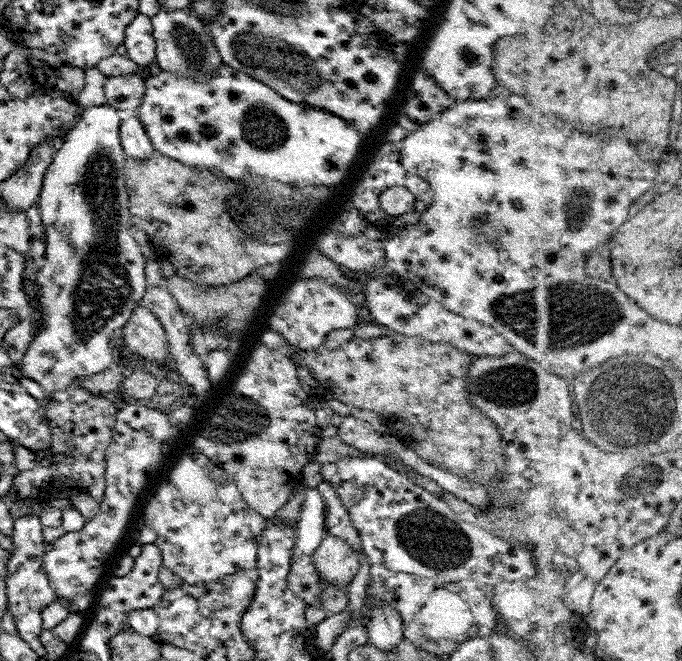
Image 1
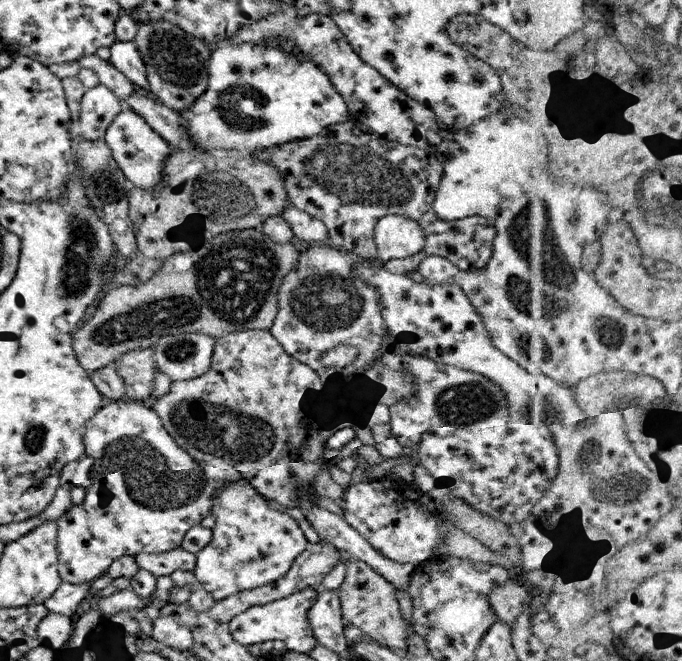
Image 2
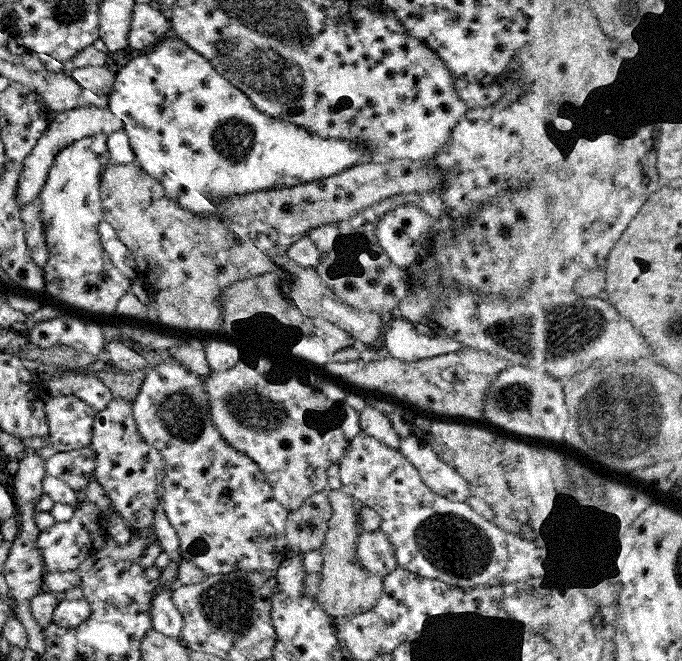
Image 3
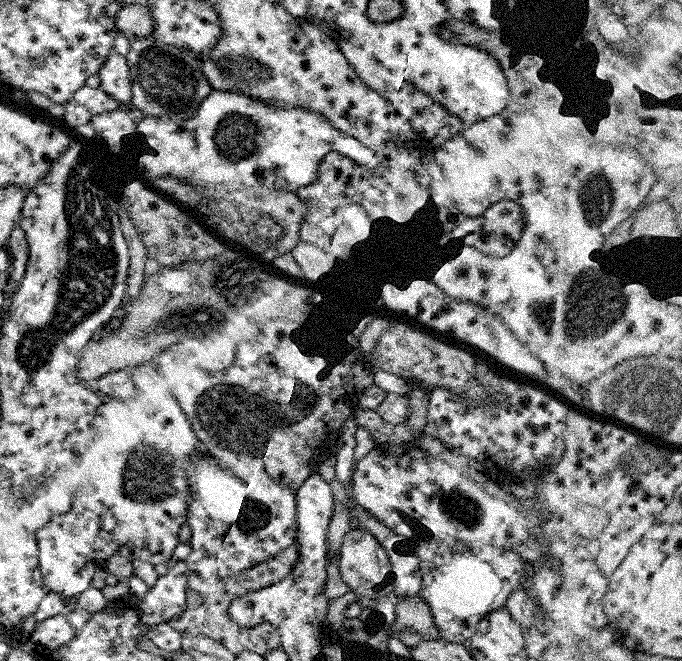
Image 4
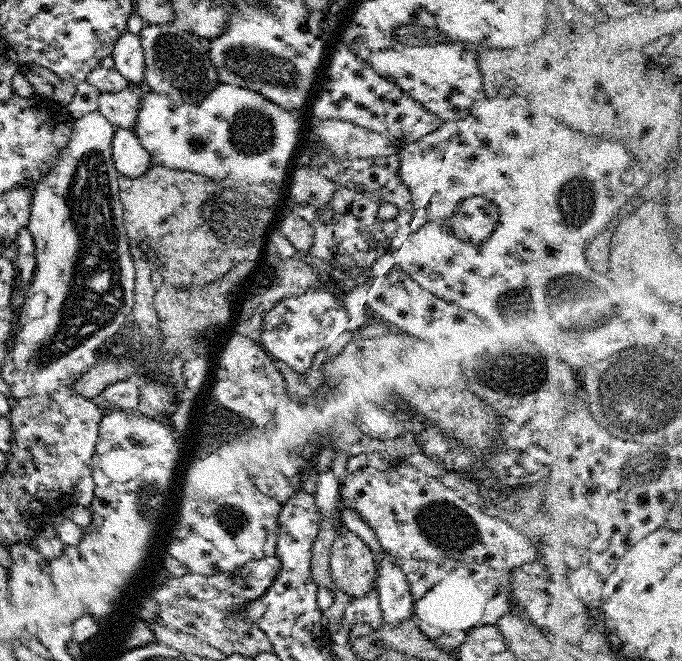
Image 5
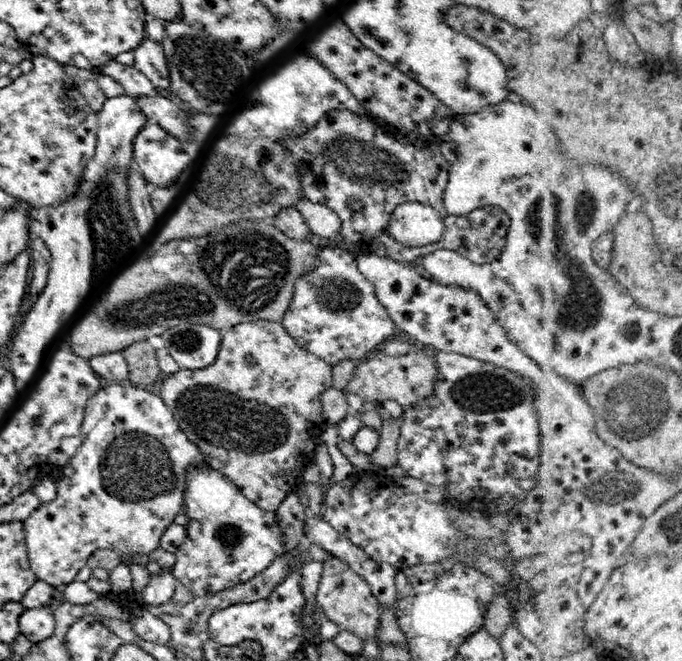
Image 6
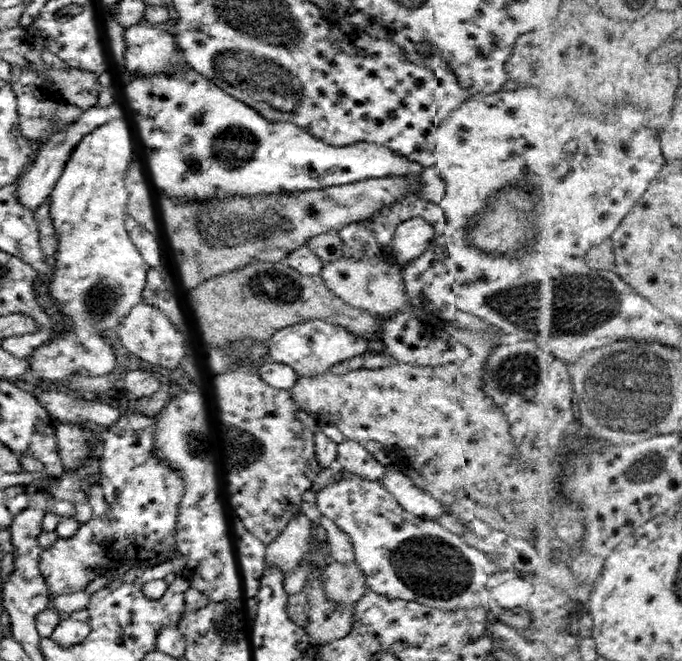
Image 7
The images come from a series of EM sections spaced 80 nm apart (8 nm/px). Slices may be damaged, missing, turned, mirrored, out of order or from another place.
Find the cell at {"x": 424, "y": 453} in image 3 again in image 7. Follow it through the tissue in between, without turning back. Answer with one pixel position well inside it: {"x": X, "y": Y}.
{"x": 417, "y": 503}

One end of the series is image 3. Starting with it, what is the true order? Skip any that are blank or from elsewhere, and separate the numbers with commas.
3, 7, 1, 5, 4, 6, 2

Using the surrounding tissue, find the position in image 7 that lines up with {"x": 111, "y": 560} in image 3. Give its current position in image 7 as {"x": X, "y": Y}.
{"x": 113, "y": 579}

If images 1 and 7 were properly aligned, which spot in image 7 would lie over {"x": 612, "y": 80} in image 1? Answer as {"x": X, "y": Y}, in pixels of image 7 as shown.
{"x": 619, "y": 71}

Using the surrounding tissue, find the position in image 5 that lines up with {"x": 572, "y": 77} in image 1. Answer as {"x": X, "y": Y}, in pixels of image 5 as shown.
{"x": 572, "y": 74}

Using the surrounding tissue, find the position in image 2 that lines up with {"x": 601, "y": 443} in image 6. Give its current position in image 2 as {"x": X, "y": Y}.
{"x": 622, "y": 444}

